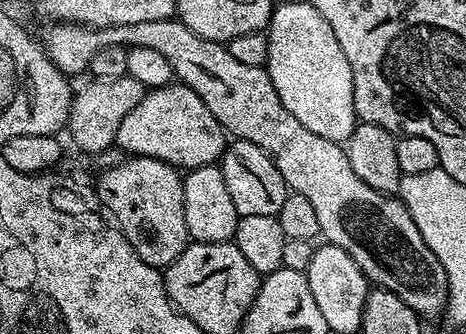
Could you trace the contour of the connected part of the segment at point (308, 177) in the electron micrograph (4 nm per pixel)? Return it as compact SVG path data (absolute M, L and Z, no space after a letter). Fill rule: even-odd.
M176 17L163 21L139 21L139 25L87 27L83 23L50 22L46 27L49 28L45 31L45 39L43 38L45 52L54 65L70 77L76 77L80 71L88 72L91 57L108 47L142 47L163 53L163 57L171 61L174 76L195 93L199 93L199 97L203 97L203 105L215 113L215 121L219 121L233 139L246 139L263 148L271 161L275 161L275 169L279 169L286 188L292 194L307 197L307 201L315 208L324 242L333 243L346 251L355 265L359 265L370 284L395 293L395 297L403 297L403 301L407 301L407 305L411 305L411 309L418 315L440 316L444 312L449 298L449 282L445 270L443 265L439 265L435 253L427 249L427 241L423 241L423 233L415 229L415 221L411 221L411 213L405 204L392 194L371 189L371 185L355 177L342 144L327 141L327 137L311 133L307 125L299 125L298 119L287 113L283 101L279 101L279 93L275 93L275 85L271 85L271 77L265 67L241 64L235 57L231 57L226 44L199 37L199 33L191 33L191 29L187 29L187 25L183 25Z

